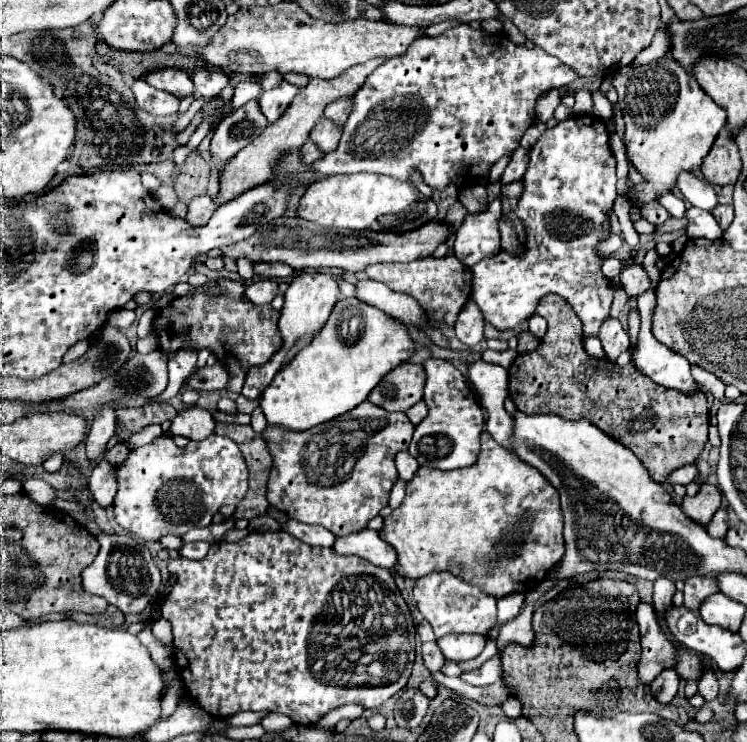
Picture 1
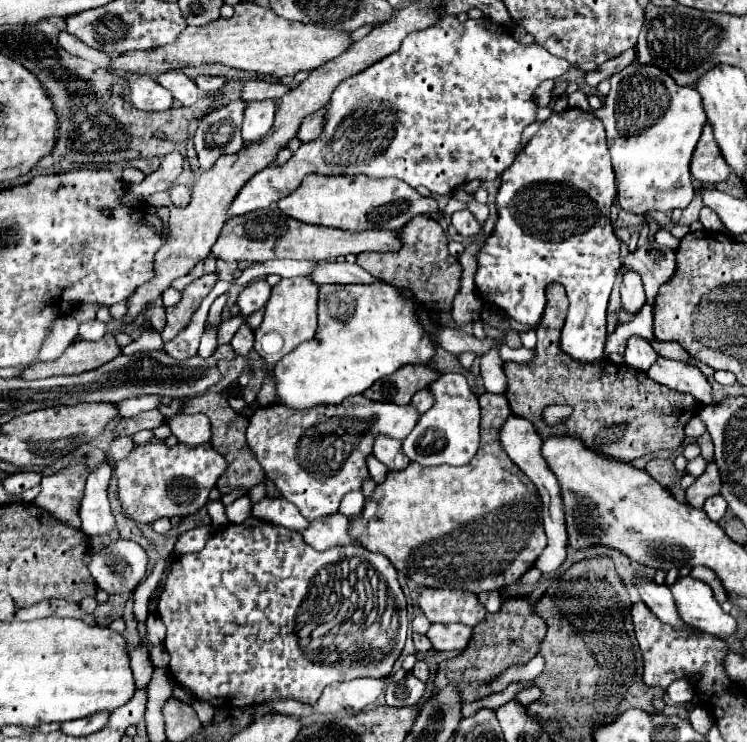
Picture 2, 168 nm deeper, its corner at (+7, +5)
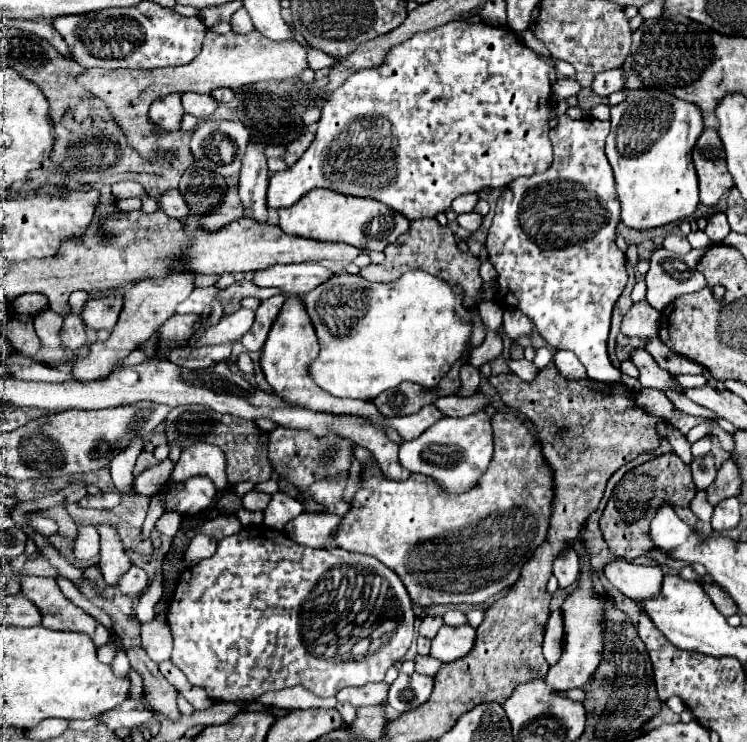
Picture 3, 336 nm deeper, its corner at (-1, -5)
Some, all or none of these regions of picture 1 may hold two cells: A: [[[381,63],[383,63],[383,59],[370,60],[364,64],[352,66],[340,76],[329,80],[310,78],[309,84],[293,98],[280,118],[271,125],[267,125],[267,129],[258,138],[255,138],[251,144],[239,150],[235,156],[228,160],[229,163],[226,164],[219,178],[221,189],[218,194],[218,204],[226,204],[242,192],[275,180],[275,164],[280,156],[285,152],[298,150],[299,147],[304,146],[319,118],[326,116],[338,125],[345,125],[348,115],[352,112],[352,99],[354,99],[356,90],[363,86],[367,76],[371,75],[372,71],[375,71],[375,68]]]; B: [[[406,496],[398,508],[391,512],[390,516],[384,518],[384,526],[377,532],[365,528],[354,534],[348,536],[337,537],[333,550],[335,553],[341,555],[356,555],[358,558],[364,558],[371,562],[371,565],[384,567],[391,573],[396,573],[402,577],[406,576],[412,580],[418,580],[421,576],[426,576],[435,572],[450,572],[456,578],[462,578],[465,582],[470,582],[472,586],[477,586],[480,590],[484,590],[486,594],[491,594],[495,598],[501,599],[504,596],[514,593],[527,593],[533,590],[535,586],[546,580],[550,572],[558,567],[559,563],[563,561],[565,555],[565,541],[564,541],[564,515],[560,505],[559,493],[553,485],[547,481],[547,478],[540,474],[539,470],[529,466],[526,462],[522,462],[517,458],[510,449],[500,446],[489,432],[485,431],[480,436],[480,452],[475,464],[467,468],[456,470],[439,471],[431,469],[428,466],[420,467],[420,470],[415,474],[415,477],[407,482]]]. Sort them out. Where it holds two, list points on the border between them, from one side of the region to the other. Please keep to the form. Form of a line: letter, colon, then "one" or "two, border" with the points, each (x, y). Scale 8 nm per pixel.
A: two, border (353, 95), (346, 95), (331, 101), (324, 108), (324, 115)
B: two, border (378, 532), (378, 535), (394, 549), (397, 555), (396, 572)

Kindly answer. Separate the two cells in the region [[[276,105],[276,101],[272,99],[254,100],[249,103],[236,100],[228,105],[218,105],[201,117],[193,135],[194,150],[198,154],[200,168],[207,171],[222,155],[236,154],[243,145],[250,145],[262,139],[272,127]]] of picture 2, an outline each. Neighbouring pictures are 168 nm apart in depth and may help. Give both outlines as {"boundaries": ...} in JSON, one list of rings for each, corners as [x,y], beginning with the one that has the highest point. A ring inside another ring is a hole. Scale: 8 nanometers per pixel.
{"boundaries":[[[[272,99],[246,103],[241,127],[243,145],[256,143],[270,131],[275,118],[276,105],[276,101]]],[[[243,100],[218,105],[199,120],[193,144],[203,171],[213,167],[222,155],[236,154],[242,149],[245,106]]]]}

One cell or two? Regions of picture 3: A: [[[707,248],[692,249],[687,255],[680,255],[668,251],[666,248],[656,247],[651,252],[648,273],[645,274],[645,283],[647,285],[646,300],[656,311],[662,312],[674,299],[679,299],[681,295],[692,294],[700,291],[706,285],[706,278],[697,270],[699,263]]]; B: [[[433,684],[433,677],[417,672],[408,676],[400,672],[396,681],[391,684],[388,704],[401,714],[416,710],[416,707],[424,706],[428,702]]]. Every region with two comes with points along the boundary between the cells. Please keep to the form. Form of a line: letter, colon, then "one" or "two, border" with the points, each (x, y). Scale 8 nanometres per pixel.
A: one
B: one

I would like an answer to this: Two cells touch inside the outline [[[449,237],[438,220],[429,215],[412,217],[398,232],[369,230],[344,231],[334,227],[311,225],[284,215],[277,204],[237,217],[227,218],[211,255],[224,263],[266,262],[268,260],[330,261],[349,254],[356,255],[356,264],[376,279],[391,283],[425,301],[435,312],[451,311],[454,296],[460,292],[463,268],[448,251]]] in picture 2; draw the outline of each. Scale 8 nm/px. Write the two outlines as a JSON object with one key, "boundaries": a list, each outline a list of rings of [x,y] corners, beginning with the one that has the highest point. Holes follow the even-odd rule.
{"boundaries":[[[[277,204],[267,209],[257,209],[237,217],[227,218],[211,255],[224,263],[266,262],[268,260],[308,260],[330,261],[349,254],[358,255],[365,252],[388,252],[400,249],[401,243],[397,232],[369,230],[362,232],[344,231],[334,227],[311,225],[284,215]]],[[[429,215],[412,217],[397,232],[400,249],[388,252],[365,252],[357,255],[356,264],[376,279],[391,283],[396,288],[409,292],[420,301],[425,301],[435,312],[451,311],[454,296],[460,292],[463,268],[460,261],[448,251],[449,237],[438,220]]]]}

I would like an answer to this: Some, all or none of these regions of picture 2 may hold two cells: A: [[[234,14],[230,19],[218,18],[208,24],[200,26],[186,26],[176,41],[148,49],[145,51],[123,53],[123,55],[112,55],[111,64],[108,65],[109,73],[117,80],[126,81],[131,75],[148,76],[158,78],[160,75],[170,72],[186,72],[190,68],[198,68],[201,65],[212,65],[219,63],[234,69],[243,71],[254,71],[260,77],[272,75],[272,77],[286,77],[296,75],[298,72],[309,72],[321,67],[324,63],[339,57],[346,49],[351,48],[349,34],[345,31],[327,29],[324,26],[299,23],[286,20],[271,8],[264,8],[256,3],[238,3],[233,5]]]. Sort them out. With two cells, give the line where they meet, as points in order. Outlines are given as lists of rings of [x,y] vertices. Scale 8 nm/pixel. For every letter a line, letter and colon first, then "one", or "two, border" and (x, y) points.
A: one

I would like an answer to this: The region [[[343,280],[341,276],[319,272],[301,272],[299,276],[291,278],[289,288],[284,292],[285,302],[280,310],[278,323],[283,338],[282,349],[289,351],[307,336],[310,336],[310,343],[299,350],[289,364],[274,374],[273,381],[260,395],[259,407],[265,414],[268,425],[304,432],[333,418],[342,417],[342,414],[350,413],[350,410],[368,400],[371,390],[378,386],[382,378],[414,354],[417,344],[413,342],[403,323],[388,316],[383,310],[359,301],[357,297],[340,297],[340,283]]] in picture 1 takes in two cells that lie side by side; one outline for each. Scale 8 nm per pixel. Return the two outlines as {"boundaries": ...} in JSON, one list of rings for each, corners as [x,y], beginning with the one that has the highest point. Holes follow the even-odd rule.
{"boundaries":[[[[319,272],[300,273],[292,277],[289,288],[284,292],[284,304],[279,318],[279,332],[283,338],[282,349],[288,351],[303,337],[312,336],[327,323],[335,304],[340,298],[340,283],[343,277]]],[[[340,297],[323,328],[310,337],[310,343],[299,350],[289,364],[274,374],[273,381],[260,395],[259,407],[265,414],[268,425],[280,426],[294,432],[310,430],[311,427],[342,417],[342,414],[350,413],[350,410],[362,405],[382,378],[399,364],[408,361],[416,347],[417,344],[413,342],[403,323],[394,317],[359,301],[357,297]]]]}

